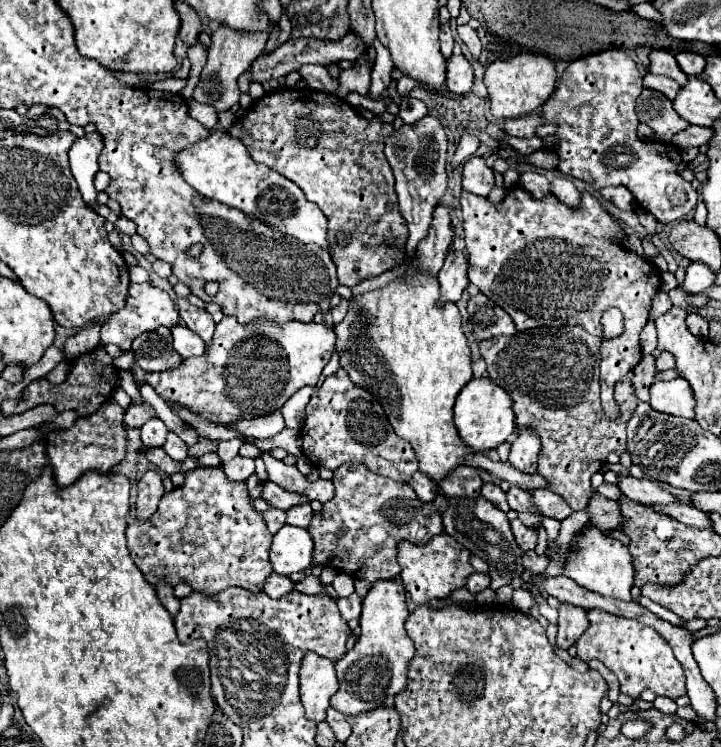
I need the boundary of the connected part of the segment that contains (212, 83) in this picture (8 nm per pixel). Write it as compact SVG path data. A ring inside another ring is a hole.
M220 25L214 33L212 33L212 43L208 47L208 63L200 73L200 81L194 87L192 99L196 99L198 103L208 103L214 105L216 111L226 111L230 109L234 103L238 103L240 99L240 91L236 85L236 79L250 69L252 61L258 59L264 53L264 43L270 35L268 31L256 31L256 33L244 33L244 31L234 31L228 25Z

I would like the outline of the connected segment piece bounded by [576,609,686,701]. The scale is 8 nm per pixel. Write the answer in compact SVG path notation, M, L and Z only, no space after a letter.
M596 609L588 611L588 621L590 621L590 627L584 631L584 635L576 643L576 657L584 663L592 659L602 661L618 677L620 693L638 699L644 689L650 689L656 695L668 697L672 701L686 695L684 669L680 661L674 657L672 647L666 643L666 639L658 631L638 623L636 619L616 617Z

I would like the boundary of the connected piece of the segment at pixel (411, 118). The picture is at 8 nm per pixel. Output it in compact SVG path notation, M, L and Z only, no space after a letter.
M404 97L402 103L400 103L400 107L402 107L402 111L398 115L402 117L404 123L416 123L424 115L428 115L426 105L422 101L418 101L418 99L412 99L412 97Z

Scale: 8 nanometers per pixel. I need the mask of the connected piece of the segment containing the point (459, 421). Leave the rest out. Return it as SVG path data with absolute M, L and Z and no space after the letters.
M472 379L460 393L454 405L454 423L458 429L460 439L466 447L470 447L474 453L484 453L490 449L496 449L504 441L510 439L510 435L516 431L516 417L512 411L512 399L508 393L494 385L490 379Z

